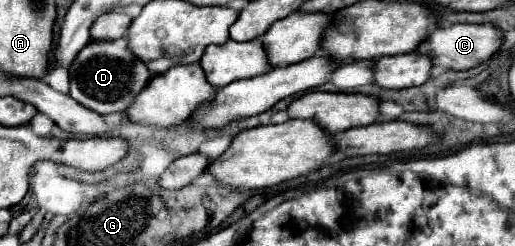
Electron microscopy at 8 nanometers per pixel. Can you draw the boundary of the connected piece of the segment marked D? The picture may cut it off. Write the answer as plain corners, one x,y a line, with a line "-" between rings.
127,37
87,43
73,59
69,75
71,75
69,95
77,99
77,103
81,103
83,107
89,107
101,115
127,111
135,101
135,97
141,93
141,89
153,77
147,65
141,59
133,57
133,53
129,51

